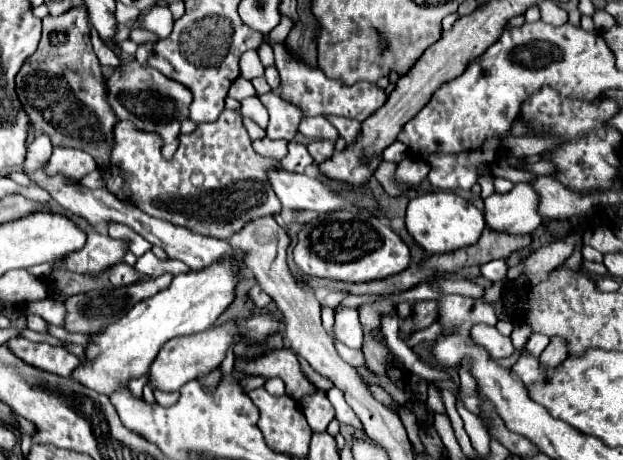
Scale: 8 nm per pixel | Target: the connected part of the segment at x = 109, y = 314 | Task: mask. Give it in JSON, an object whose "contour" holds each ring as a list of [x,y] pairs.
{"contour":[[[165,273],[157,279],[149,279],[149,281],[141,281],[141,283],[133,283],[133,285],[125,285],[125,287],[113,287],[113,289],[91,289],[87,293],[79,293],[73,297],[65,299],[65,321],[63,327],[69,333],[93,333],[97,329],[103,329],[105,325],[121,319],[137,301],[143,301],[145,297],[151,297],[163,289],[169,287],[169,283],[173,281],[171,273]]]}

